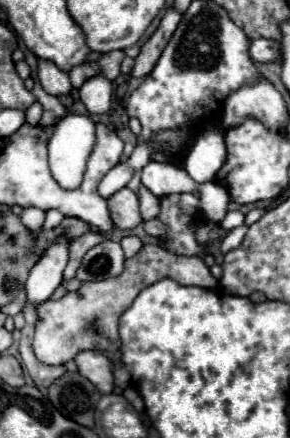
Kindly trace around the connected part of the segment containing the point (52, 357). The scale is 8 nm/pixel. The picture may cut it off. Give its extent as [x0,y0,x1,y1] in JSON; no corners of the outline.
[33,244,217,366]

